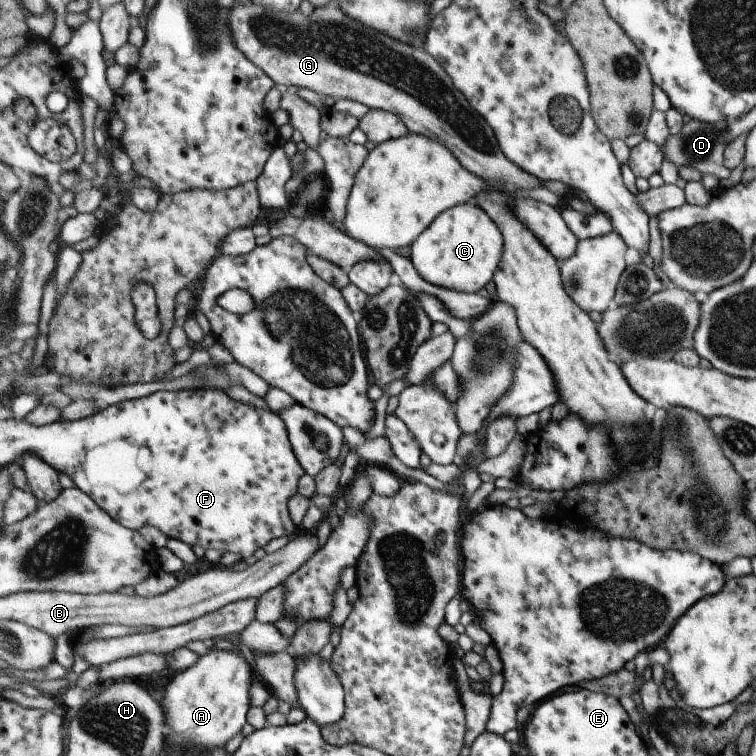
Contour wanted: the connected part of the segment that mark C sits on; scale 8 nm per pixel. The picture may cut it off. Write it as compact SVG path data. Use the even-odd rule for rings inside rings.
M463 204L439 215L411 247L413 264L427 282L449 290L479 293L503 260L505 238L491 216L477 204Z

